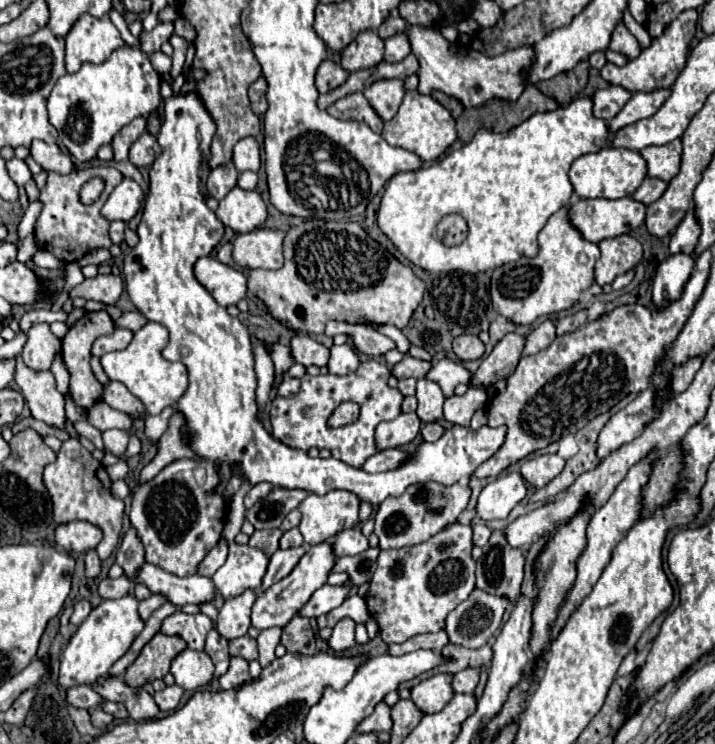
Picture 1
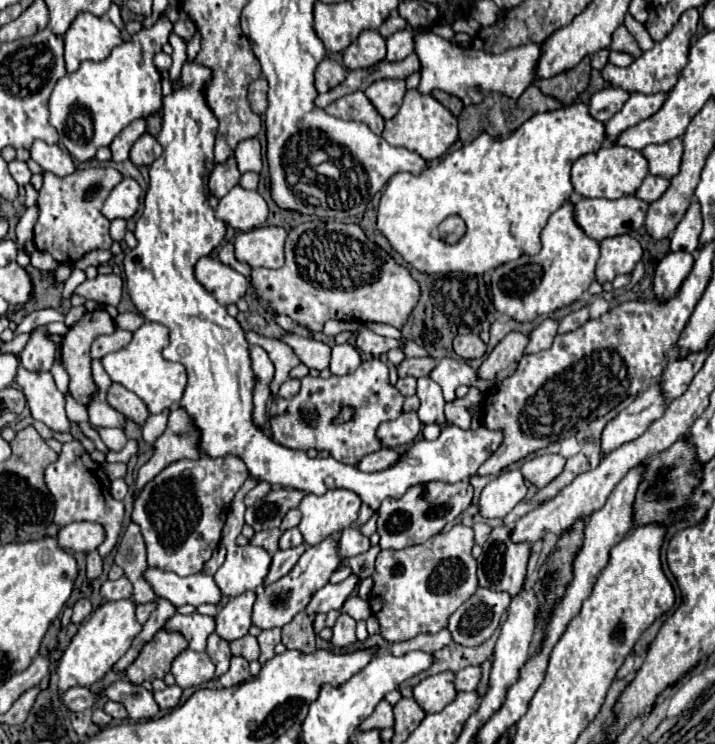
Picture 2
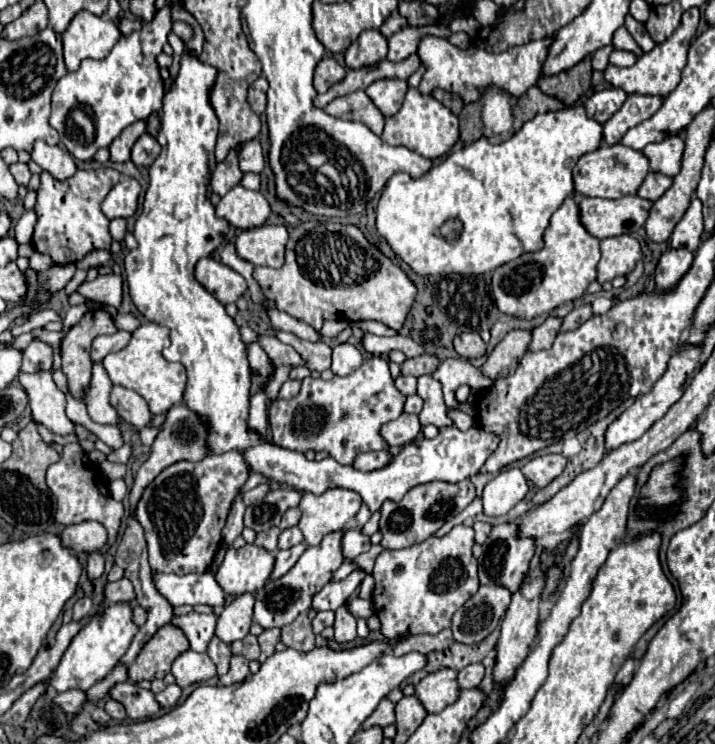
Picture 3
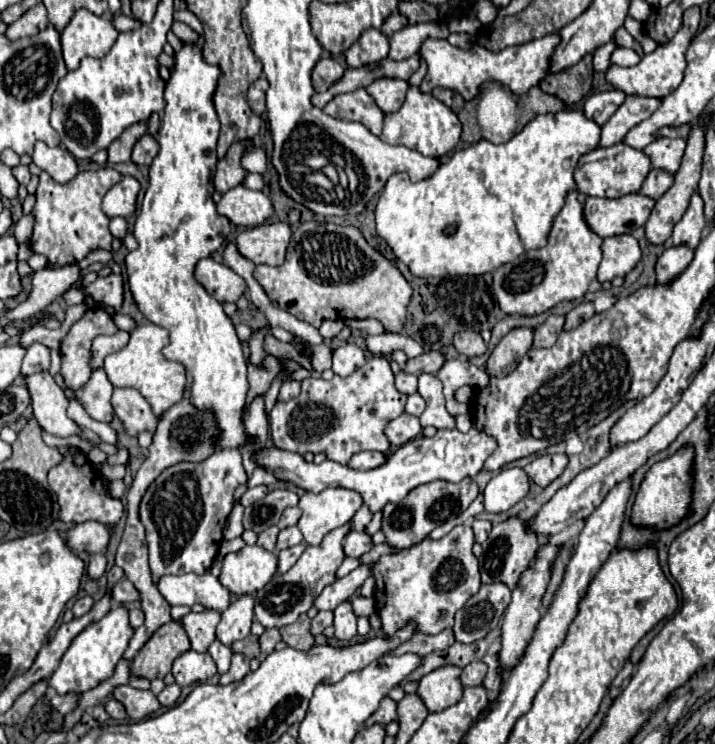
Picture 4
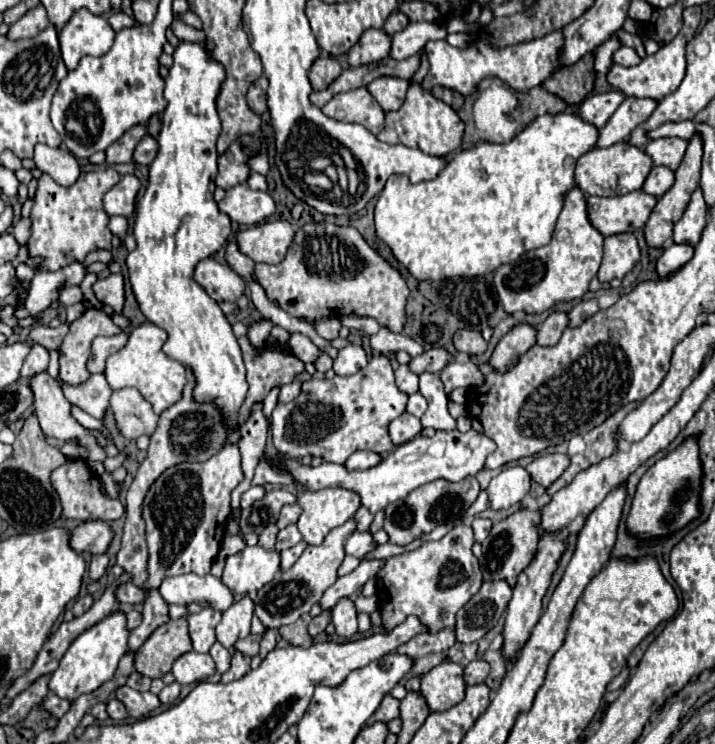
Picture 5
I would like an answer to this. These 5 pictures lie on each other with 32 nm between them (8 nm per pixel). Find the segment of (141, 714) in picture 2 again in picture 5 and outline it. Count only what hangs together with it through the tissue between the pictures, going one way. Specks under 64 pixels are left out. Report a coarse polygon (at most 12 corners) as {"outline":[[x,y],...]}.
{"outline":[[128,686],[116,698],[132,718],[148,716],[160,706],[156,694]]}

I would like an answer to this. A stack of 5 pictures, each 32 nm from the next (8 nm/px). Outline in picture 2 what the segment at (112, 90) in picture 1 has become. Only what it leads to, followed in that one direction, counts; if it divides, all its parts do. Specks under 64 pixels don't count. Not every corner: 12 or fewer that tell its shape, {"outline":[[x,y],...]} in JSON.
{"outline":[[160,16],[50,96],[50,124],[80,162],[162,108]]}

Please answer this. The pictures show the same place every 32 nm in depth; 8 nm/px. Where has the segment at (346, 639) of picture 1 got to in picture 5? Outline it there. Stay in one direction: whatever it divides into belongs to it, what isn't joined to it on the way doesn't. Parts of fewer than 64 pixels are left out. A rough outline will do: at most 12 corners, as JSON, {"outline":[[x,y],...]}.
{"outline":[[352,598],[332,608],[336,634],[350,638],[358,630],[358,612]]}

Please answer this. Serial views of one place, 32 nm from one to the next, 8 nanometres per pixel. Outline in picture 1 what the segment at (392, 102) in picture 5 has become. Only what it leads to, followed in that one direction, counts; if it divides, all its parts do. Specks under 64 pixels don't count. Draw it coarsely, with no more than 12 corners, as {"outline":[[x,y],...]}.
{"outline":[[378,80],[364,90],[388,122],[404,98],[402,80]]}

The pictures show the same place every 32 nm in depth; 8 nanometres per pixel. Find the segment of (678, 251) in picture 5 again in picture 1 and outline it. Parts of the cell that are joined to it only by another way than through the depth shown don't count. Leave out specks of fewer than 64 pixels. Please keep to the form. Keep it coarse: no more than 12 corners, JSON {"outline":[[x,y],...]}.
{"outline":[[672,254],[652,282],[652,302],[660,308],[680,298],[694,260]]}

